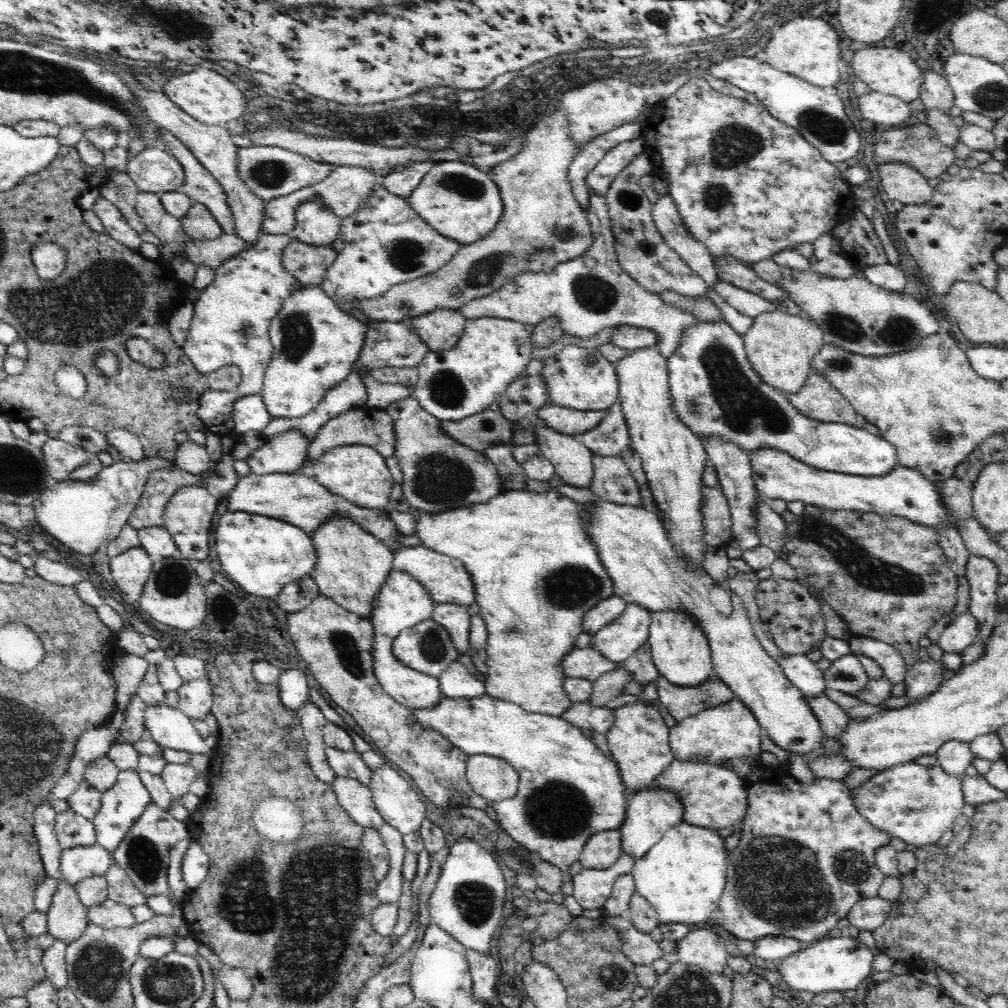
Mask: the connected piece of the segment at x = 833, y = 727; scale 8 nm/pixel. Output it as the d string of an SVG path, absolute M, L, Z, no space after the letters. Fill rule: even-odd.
M806 695L804 697L806 704L818 719L824 734L835 735L848 722L850 716L825 695Z

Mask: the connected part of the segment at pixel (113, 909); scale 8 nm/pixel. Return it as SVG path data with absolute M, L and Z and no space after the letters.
M106 900L104 905L92 908L87 916L90 923L97 924L100 928L107 930L132 928L137 923L130 907L117 904L112 900Z

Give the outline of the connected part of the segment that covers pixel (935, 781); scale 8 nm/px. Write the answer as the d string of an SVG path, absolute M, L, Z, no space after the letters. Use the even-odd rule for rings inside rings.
M916 761L876 771L862 784L849 789L855 810L876 830L889 838L900 838L917 848L936 844L962 815L965 802L961 780L936 765L922 766Z

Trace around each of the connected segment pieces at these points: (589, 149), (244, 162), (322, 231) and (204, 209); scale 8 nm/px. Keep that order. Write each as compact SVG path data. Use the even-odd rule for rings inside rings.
M639 121L614 127L595 136L592 140L588 140L579 149L570 170L568 170L568 179L572 183L574 196L586 218L588 218L588 210L590 210L590 195L587 189L586 176L617 144L642 138L642 125L643 123Z
M258 144L240 148L238 150L238 159L240 159L238 173L240 173L242 181L266 202L273 198L296 192L296 190L301 188L318 184L318 182L326 180L334 168L328 162L316 161L308 156L286 150L282 147Z
M310 197L296 205L295 228L291 236L308 244L331 244L340 232L341 218L322 199Z
M191 201L190 211L179 221L183 234L191 240L214 240L223 233L208 207L198 201Z

